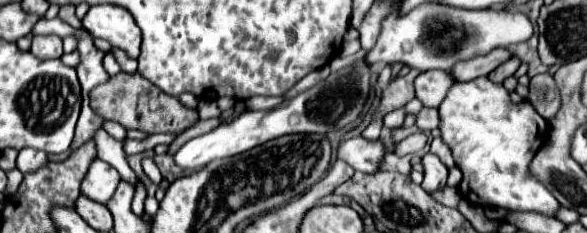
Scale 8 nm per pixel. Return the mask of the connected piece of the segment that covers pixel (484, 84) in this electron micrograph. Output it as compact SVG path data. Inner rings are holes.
M476 78L472 82L456 82L438 110L442 138L464 174L464 198L482 206L486 202L488 206L506 210L556 216L560 204L530 176L530 162L546 140L548 122L528 102L514 104L502 84L494 84L488 78Z

